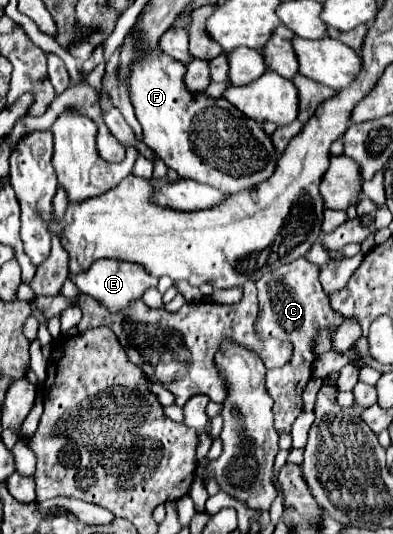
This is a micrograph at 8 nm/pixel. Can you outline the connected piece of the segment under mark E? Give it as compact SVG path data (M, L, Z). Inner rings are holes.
M100 259L92 263L92 267L80 275L70 275L70 279L76 283L80 293L86 293L94 297L98 303L102 303L110 313L120 313L128 303L140 299L146 289L152 289L158 285L158 279L148 275L142 265L128 263L128 261L116 261L116 259Z

